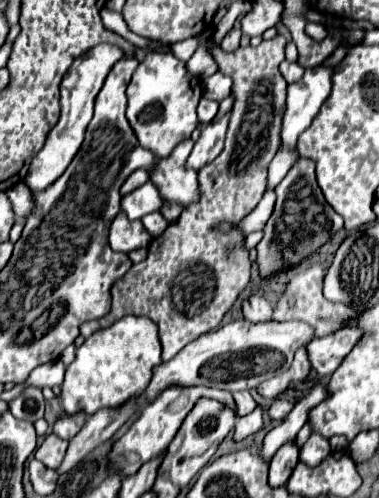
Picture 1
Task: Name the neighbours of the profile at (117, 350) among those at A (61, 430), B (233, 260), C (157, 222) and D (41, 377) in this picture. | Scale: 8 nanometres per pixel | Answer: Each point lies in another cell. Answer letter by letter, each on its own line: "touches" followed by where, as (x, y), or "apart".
A: touches (76, 413)
B: touches (153, 323)
C: apart
D: touches (64, 376)

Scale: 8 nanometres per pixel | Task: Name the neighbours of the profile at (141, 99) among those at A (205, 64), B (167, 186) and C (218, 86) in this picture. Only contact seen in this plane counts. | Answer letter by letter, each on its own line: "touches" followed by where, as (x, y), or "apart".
A: touches (191, 73)
B: touches (173, 149)
C: touches (202, 88)

